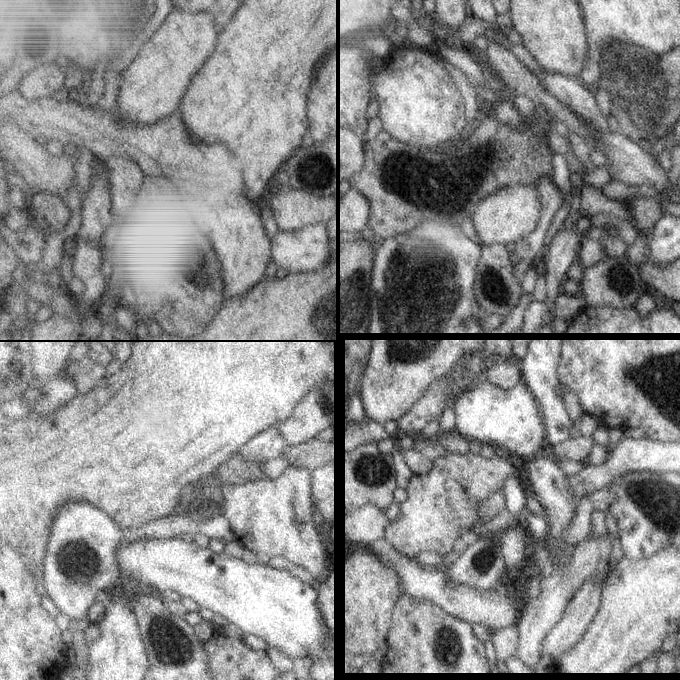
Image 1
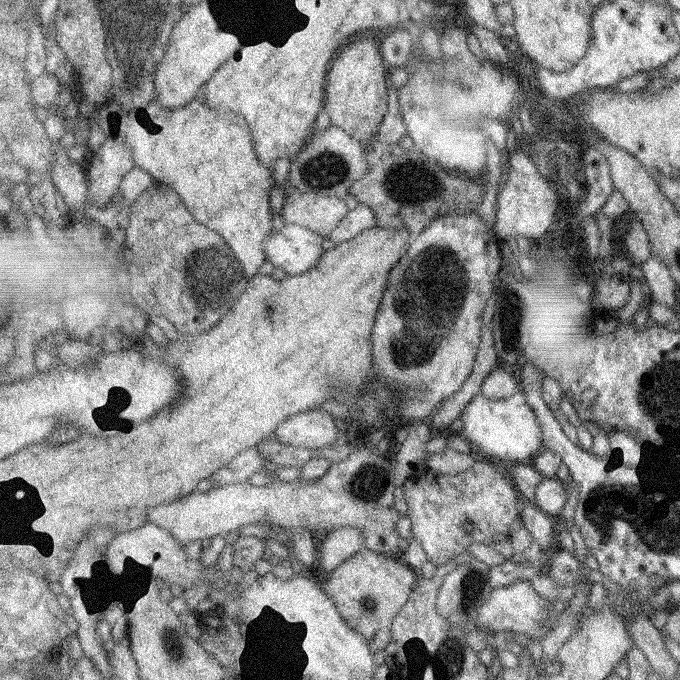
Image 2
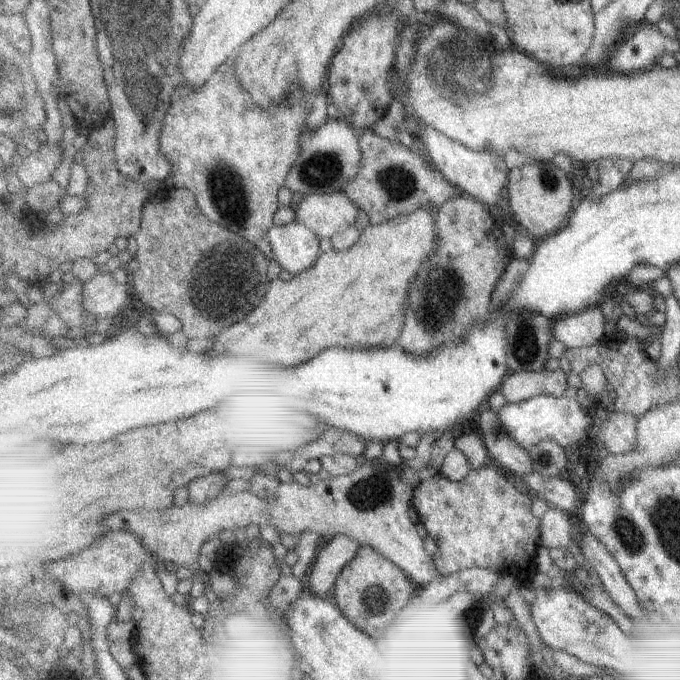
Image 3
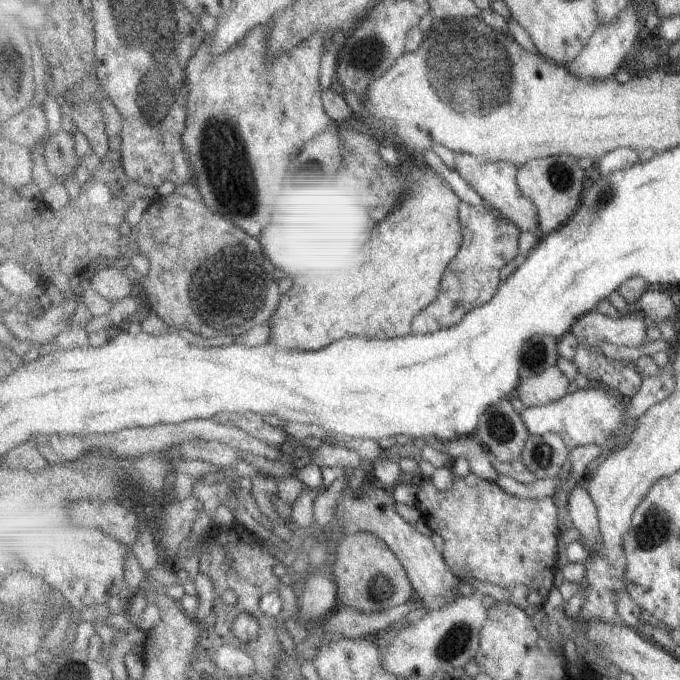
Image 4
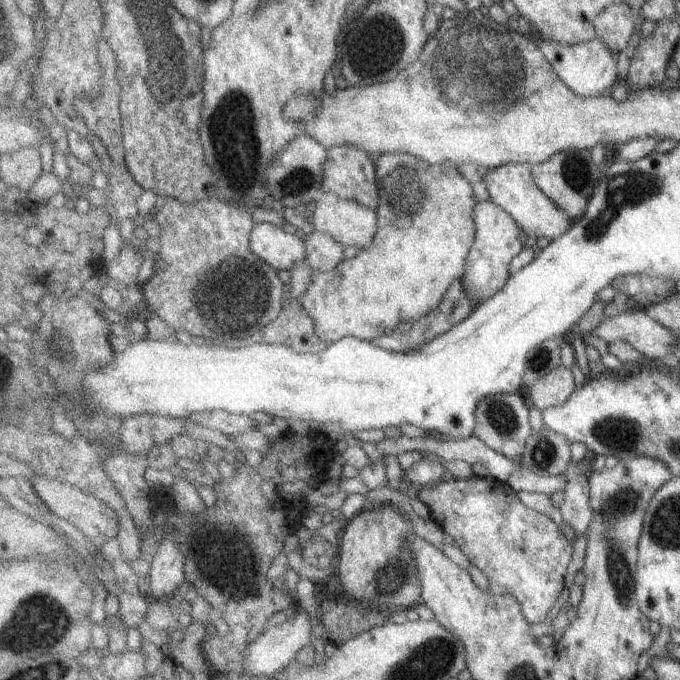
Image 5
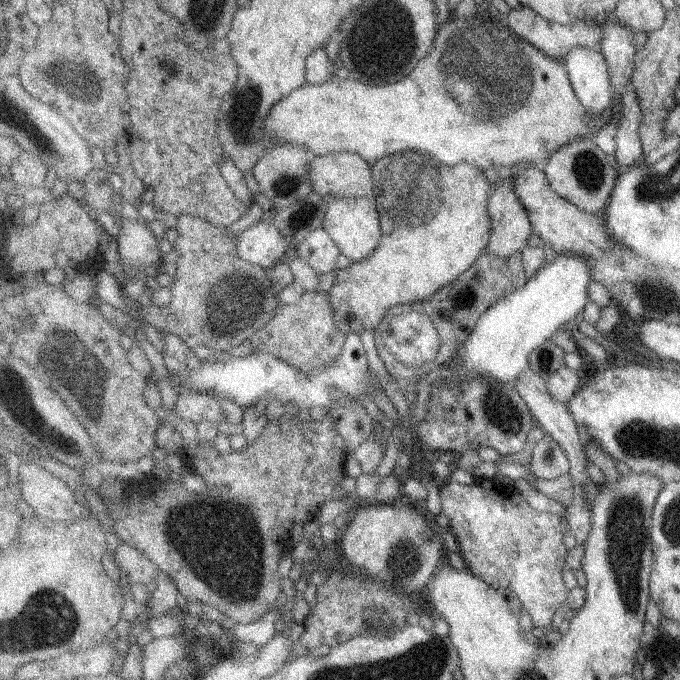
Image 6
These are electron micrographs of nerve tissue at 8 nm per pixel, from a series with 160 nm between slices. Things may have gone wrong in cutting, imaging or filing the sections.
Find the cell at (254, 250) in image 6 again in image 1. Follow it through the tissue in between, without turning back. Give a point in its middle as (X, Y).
(309, 249)

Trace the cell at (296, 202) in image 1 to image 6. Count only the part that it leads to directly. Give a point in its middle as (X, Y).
(354, 223)

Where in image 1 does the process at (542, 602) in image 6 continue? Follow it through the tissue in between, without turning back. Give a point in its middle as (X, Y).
(441, 507)

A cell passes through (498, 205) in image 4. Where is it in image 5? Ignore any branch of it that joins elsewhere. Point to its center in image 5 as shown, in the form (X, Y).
(513, 187)

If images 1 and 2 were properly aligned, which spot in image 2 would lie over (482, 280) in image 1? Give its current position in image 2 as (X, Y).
(482, 285)

